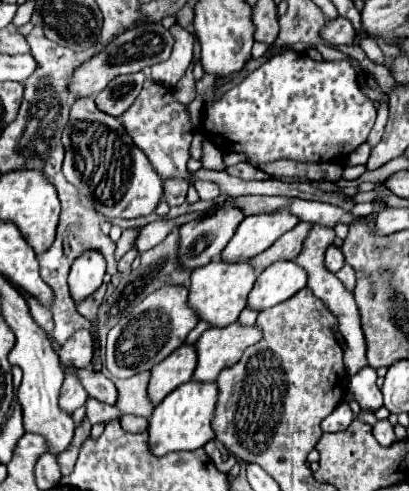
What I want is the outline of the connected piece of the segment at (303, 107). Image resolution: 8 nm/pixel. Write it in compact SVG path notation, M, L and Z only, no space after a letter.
M283 51L265 61L259 69L249 73L241 83L229 89L221 99L213 99L213 85L217 77L205 75L197 81L197 93L201 93L209 103L205 107L203 131L205 137L225 151L243 151L249 155L251 165L269 163L277 159L293 159L305 163L325 163L349 157L361 143L367 141L369 131L375 123L377 109L375 103L365 97L357 85L357 71L351 61L313 61L307 53Z

